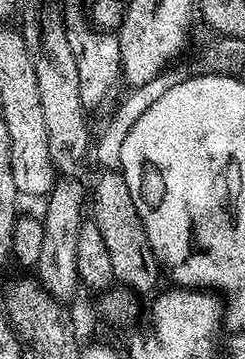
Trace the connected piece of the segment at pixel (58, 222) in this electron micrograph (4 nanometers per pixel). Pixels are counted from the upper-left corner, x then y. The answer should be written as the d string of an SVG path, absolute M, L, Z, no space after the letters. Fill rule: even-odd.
M70 179L55 182L50 190L46 203L46 215L41 216L42 228L44 229L44 245L40 252L40 261L36 268L37 278L40 280L46 292L53 299L67 301L80 290L80 282L77 271L77 235L84 220L82 214L82 201L84 191L80 184Z

